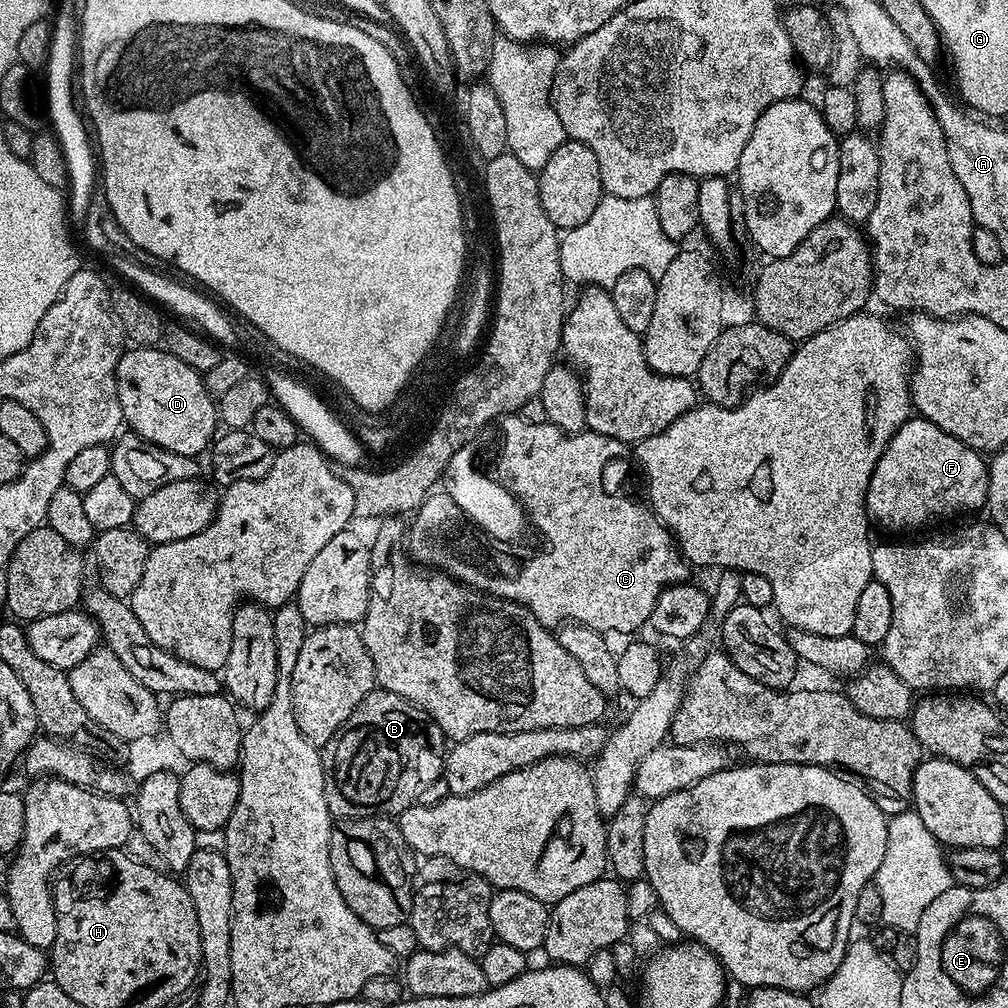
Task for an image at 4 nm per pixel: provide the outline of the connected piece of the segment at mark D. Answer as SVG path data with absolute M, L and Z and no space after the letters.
M132 346L129 349L129 352L128 349L121 351L116 367L118 402L127 427L165 452L173 452L176 456L199 457L199 452L209 447L210 441L218 432L218 404L206 390L203 375L174 358L174 354L163 347Z

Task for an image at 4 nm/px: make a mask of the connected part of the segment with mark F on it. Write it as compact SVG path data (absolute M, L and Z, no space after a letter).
M909 418L889 437L884 452L874 466L864 495L864 511L884 528L920 528L943 512L952 512L955 508L972 508L975 504L983 505L987 498L987 484L988 465L977 449L946 434L929 420Z

